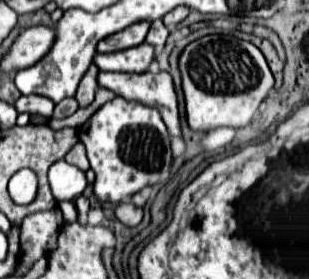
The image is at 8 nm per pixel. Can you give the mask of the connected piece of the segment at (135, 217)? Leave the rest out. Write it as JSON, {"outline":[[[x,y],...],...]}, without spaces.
{"outline":[[[132,202],[118,204],[114,212],[116,212],[116,218],[118,218],[122,224],[126,224],[126,226],[138,226],[138,224],[142,222],[142,216],[144,216],[142,208],[134,206]]]}

